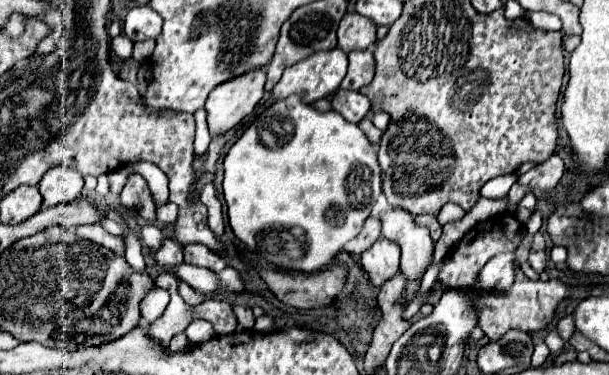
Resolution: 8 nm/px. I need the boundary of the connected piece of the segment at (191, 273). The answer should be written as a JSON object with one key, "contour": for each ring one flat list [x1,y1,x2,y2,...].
{"contour":[[181,264,177,268,171,268,171,272,185,284,193,286,197,292,201,294,213,294,219,290,219,280,215,276,215,272,207,270,207,268,197,268,197,266,189,266,189,264]]}

